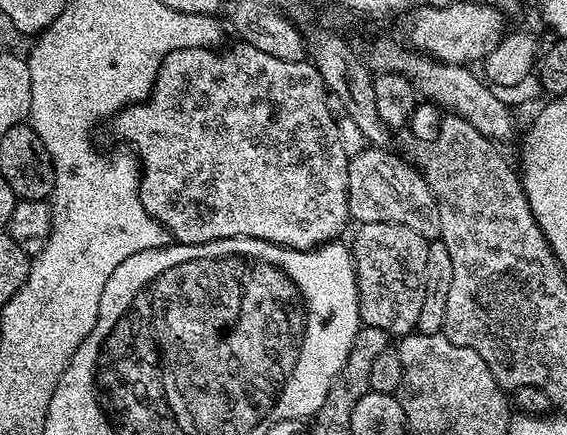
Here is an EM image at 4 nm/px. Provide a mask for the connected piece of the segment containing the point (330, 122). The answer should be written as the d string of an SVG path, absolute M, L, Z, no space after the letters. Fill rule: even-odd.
M236 43L230 48L222 47L220 50L217 48L175 50L161 63L153 93L140 104L131 104L120 114L112 117L111 124L117 127L118 134L133 143L131 148L141 170L141 201L147 214L151 214L163 227L168 228L174 241L179 244L206 244L212 240L230 240L236 236L266 240L272 244L282 244L284 248L319 248L322 244L336 241L340 237L337 235L351 224L347 190L351 158L347 151L343 150L337 116L329 109L330 97L327 95L319 70L308 59L286 62L284 58L263 54L263 50L255 50L255 46L250 44Z

